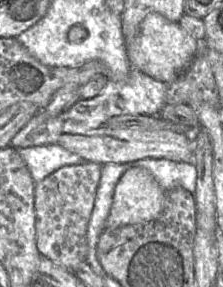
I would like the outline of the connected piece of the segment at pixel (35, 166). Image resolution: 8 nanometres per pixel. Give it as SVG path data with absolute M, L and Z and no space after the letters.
M58 144L23 147L17 151L26 163L35 183L62 166L80 164L84 161L79 155Z

